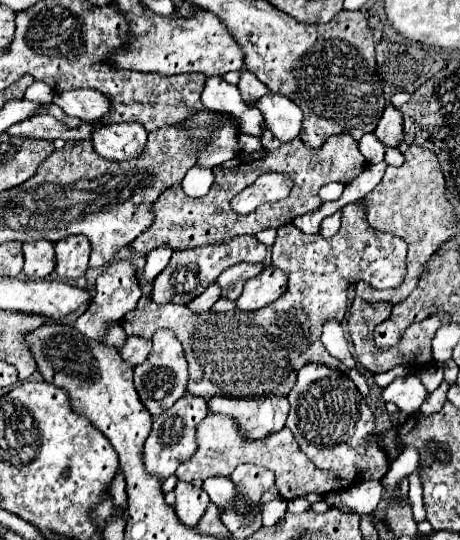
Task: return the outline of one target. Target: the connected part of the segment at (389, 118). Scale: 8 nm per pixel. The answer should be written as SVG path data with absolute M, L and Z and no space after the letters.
M386 105L384 115L374 131L374 135L386 145L386 147L398 147L400 141L404 139L404 119L400 109L396 109L394 105Z

